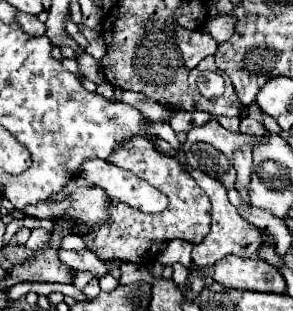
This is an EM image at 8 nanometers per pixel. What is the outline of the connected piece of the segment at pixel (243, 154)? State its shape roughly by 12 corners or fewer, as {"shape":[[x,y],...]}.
{"shape":[[245,147],[235,155],[237,169],[235,189],[249,205],[247,185],[251,185],[251,149]]}

